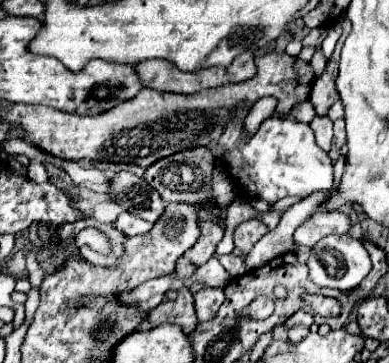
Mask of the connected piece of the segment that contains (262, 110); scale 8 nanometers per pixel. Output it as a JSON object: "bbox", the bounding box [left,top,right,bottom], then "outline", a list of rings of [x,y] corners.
{"bbox":[246,97,276,133],"outline":[[[264,97],[258,99],[250,113],[246,115],[246,133],[254,133],[254,129],[258,129],[258,125],[262,125],[264,119],[274,115],[274,107],[276,107],[276,99],[274,97]]]}

